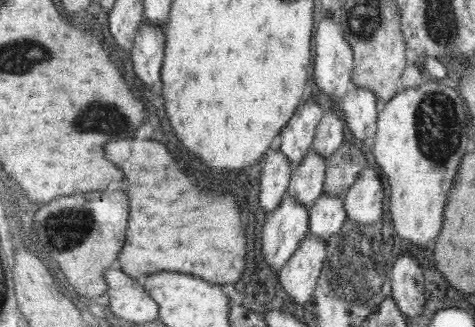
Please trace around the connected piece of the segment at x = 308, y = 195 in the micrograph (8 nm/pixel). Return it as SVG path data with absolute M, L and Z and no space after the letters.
M309 154L293 168L286 195L294 198L300 206L309 209L322 195L327 162L318 154Z

